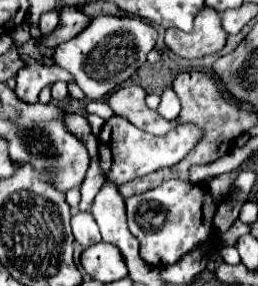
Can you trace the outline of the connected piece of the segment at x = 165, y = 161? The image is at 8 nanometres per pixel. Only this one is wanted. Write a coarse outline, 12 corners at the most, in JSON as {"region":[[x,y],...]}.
{"region":[[119,115],[105,121],[111,153],[99,153],[117,187],[179,163],[199,141],[183,125],[163,137]]}

